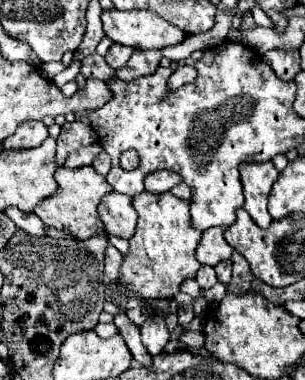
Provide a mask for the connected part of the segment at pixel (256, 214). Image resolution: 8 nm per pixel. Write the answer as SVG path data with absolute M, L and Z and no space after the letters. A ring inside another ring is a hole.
M251 162L239 168L243 192L245 192L245 210L255 220L259 228L269 228L271 216L267 212L267 196L271 192L273 182L277 180L279 172L271 162Z

